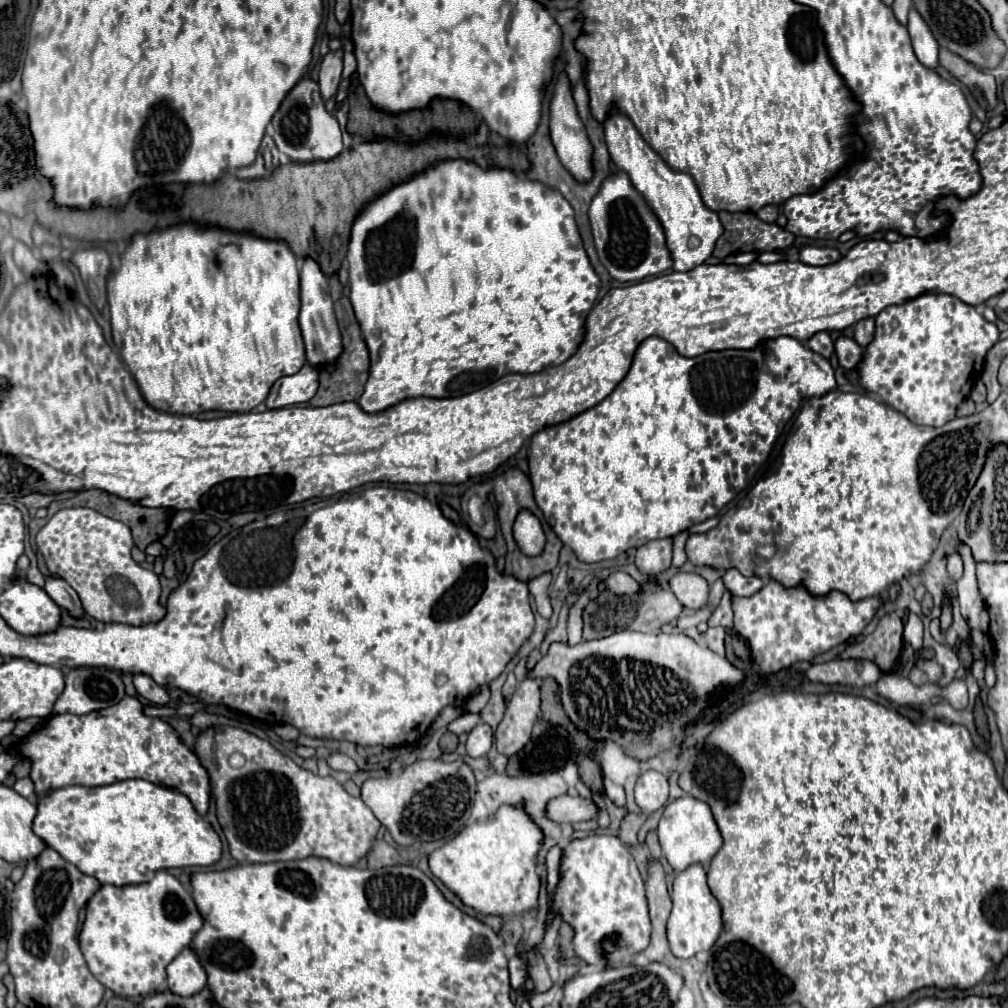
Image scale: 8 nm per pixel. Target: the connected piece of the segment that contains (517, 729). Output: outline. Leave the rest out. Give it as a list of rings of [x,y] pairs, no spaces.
[[[524,679],[518,683],[504,719],[500,721],[494,743],[500,755],[512,757],[518,753],[528,741],[532,733],[532,725],[540,715],[540,683],[534,679]]]

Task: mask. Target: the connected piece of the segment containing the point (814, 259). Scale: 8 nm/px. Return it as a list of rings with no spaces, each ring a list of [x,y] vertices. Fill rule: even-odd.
[[[802,247],[800,251],[800,261],[806,265],[830,265],[840,261],[840,251],[830,249],[830,247]]]

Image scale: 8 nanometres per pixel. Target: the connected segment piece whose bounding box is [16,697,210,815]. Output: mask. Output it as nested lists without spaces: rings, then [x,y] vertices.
[[[124,697],[108,709],[88,715],[52,715],[16,749],[32,759],[30,779],[36,785],[36,797],[66,785],[96,787],[124,779],[146,779],[184,793],[200,815],[206,815],[210,805],[208,773],[194,751],[178,739],[168,723],[146,717],[136,697]]]

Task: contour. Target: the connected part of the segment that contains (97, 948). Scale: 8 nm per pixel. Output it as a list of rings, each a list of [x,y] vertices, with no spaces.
[[[156,871],[152,883],[148,881],[124,887],[102,885],[86,905],[86,917],[78,935],[78,943],[92,975],[114,995],[132,999],[158,991],[166,983],[166,965],[184,947],[190,945],[192,937],[198,933],[202,923],[202,915],[198,913],[192,895],[180,885],[180,881],[166,871]]]

